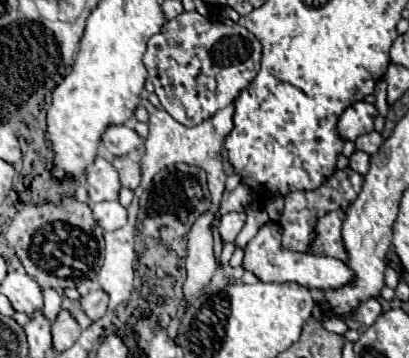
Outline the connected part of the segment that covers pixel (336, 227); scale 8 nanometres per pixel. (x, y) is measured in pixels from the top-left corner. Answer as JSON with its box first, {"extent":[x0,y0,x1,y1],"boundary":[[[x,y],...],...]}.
{"extent":[308,210,348,262],"boundary":[[[334,210],[320,216],[314,224],[314,240],[308,246],[310,254],[332,256],[342,262],[348,262],[348,252],[342,240],[342,222],[346,214],[344,210]]]}

